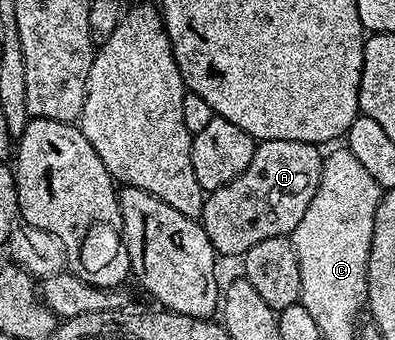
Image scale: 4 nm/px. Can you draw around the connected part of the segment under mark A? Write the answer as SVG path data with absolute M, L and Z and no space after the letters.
M264 140L255 147L248 170L220 186L202 201L200 223L219 257L242 258L250 247L268 238L287 236L300 226L308 202L322 177L324 152L317 144Z

